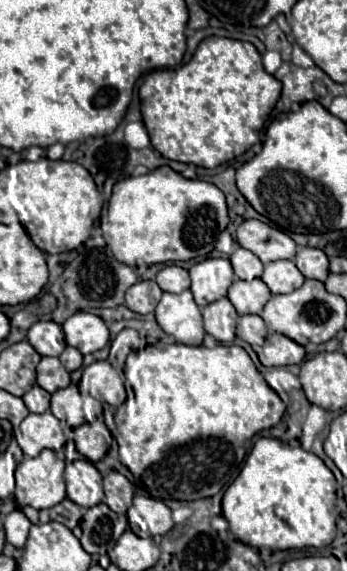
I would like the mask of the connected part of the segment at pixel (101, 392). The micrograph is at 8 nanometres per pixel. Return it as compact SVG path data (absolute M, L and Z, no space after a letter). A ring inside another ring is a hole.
M93 361L89 367L85 367L79 391L89 393L91 397L113 407L119 407L125 401L123 381L109 361Z

